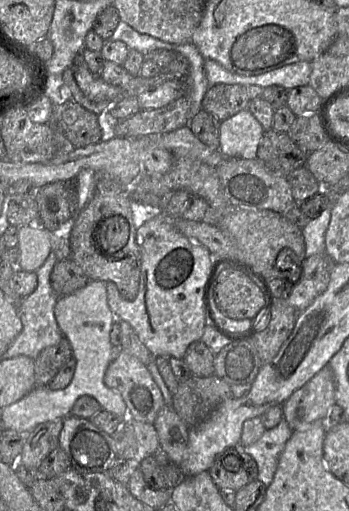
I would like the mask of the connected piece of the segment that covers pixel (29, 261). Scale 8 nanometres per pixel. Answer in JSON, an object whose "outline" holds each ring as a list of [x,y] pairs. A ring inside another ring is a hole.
{"outline":[[[41,226],[19,228],[20,269],[37,272],[52,253],[51,232]]]}

